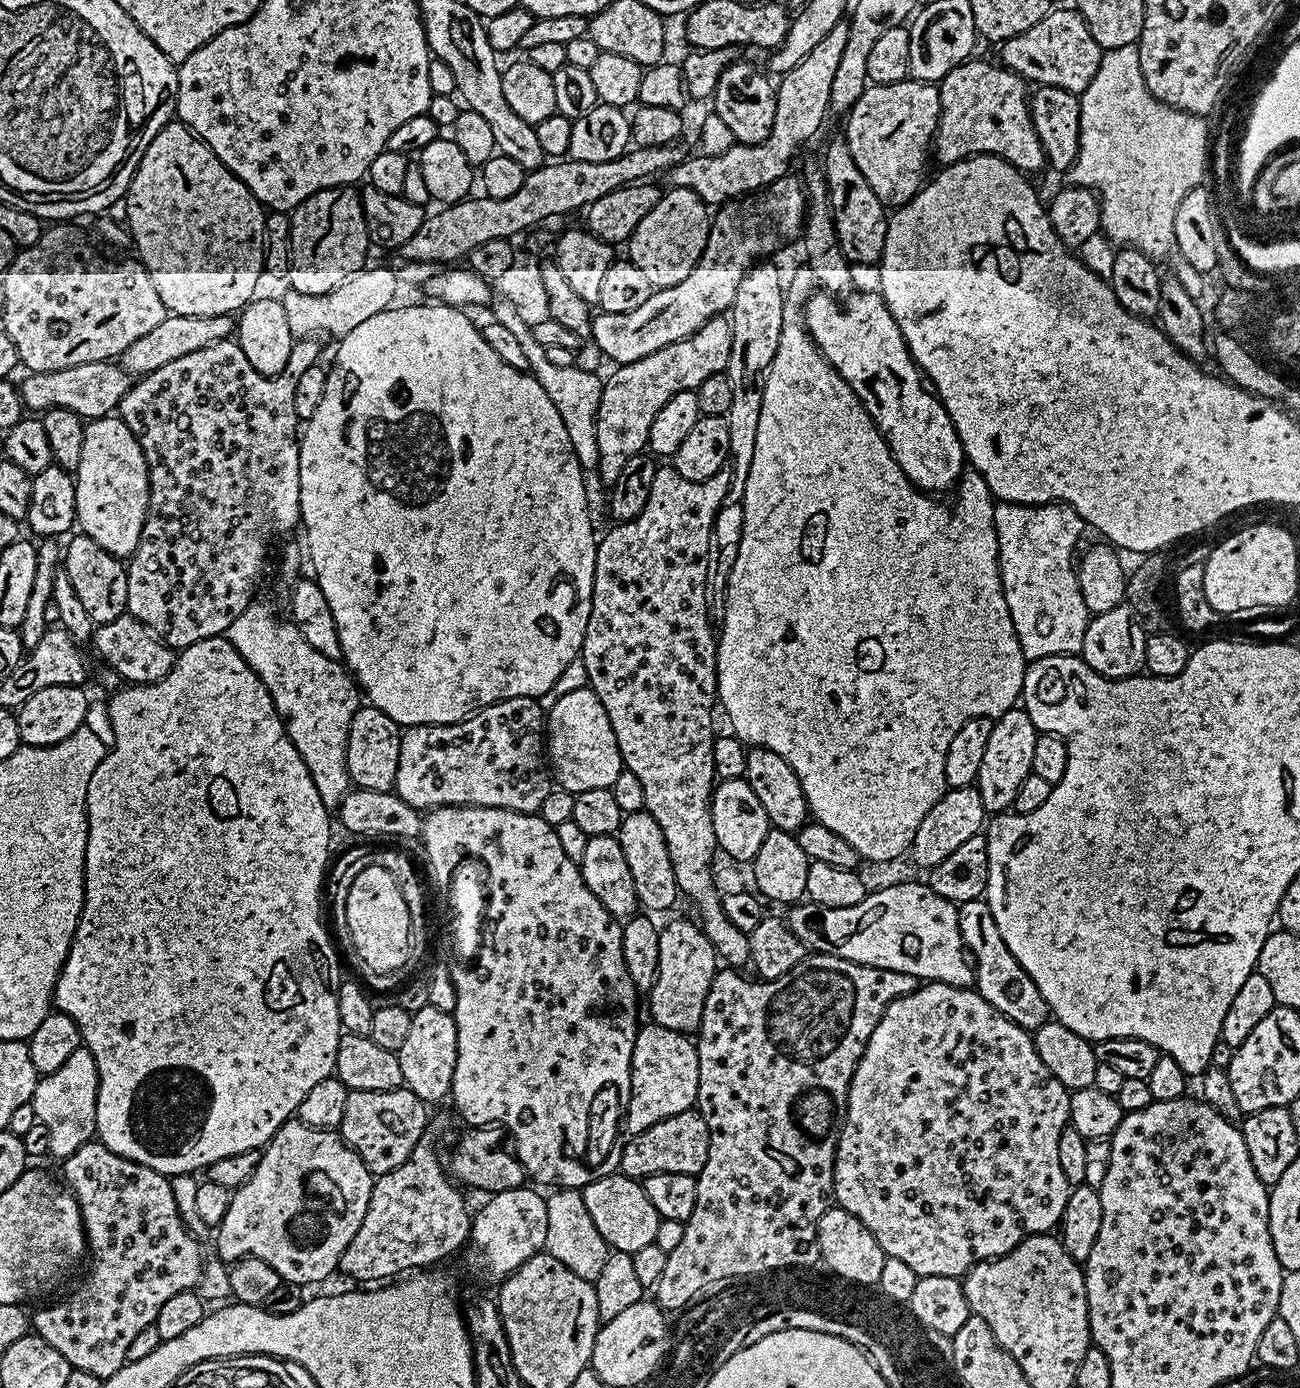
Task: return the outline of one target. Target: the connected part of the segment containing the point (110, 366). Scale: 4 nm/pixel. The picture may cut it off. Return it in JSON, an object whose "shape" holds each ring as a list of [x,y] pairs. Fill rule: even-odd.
{"shape":[[[99,360],[98,362],[86,362],[82,366],[70,366],[66,370],[54,370],[53,372],[34,372],[25,375],[24,381],[19,381],[18,391],[20,402],[29,413],[43,414],[50,408],[65,408],[76,412],[81,418],[99,418],[115,413],[120,407],[122,398],[133,386],[133,377],[119,363]]]}

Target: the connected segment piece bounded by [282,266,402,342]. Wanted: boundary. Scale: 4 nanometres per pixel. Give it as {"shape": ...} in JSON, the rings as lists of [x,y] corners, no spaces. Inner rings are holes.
{"shape":[[[368,266],[326,294],[298,294],[291,290],[285,291],[282,303],[293,341],[324,342],[327,336],[339,338],[350,334],[354,326],[359,326],[361,322],[374,318],[374,314],[382,314],[387,308],[393,307],[395,300],[392,299],[401,288],[402,283],[392,268],[390,270]]]}

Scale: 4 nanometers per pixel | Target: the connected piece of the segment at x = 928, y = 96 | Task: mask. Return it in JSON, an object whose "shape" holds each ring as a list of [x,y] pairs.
{"shape":[[[915,78],[893,84],[872,84],[864,89],[846,120],[850,154],[881,202],[885,206],[911,202],[926,183],[924,171],[928,160],[930,164],[930,149],[940,121],[939,87]]]}

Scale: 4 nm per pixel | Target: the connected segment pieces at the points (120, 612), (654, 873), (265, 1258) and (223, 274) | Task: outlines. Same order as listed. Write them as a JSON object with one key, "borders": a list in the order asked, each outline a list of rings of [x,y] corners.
{"borders":[[[[76,534],[72,538],[68,548],[66,544],[62,552],[62,571],[70,578],[70,586],[74,586],[74,594],[78,594],[86,614],[90,614],[93,625],[114,622],[125,615],[128,606],[128,569],[125,561],[102,550],[102,546],[98,546],[98,542],[94,542],[89,536]]],[[[646,811],[629,812],[620,823],[618,839],[622,854],[626,854],[626,866],[630,866],[630,878],[634,878],[639,907],[652,914],[666,911],[678,897],[678,889],[674,866],[670,866],[670,850],[666,850],[666,838],[662,838],[662,826]]],[[[295,1118],[288,1120],[264,1145],[258,1170],[241,1188],[235,1189],[226,1218],[215,1229],[215,1255],[225,1262],[248,1256],[274,1266],[281,1281],[292,1284],[320,1284],[340,1267],[342,1250],[358,1234],[370,1202],[374,1177],[358,1153],[341,1138],[339,1131],[306,1126]]],[[[170,122],[166,126],[162,126],[162,130],[158,130],[158,134],[154,134],[154,142],[150,142],[150,146],[146,146],[146,154],[142,158],[138,170],[132,175],[132,181],[128,184],[127,200],[128,224],[126,223],[126,228],[130,233],[130,240],[136,243],[137,253],[135,252],[135,255],[150,274],[150,282],[154,282],[154,290],[158,290],[158,298],[162,298],[164,307],[169,313],[178,316],[232,316],[239,313],[244,305],[257,295],[256,283],[260,280],[260,272],[262,276],[265,271],[265,209],[260,201],[255,200],[252,196],[252,191],[186,125],[179,122]]]]}

